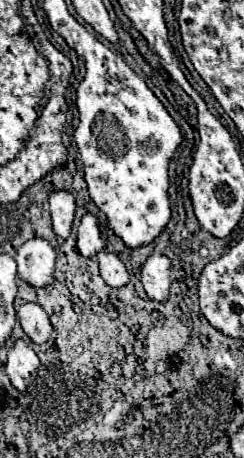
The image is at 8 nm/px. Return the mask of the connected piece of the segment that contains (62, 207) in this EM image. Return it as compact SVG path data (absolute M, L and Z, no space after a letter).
M54 191L50 195L50 213L52 213L52 229L58 239L68 239L72 231L76 203L68 191Z

